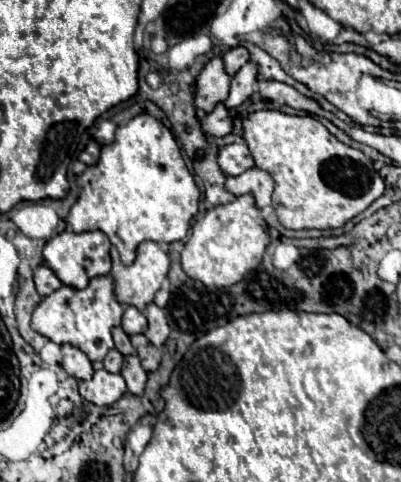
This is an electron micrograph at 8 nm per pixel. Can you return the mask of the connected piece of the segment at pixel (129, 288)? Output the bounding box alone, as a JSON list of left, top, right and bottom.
[110,242,170,312]

